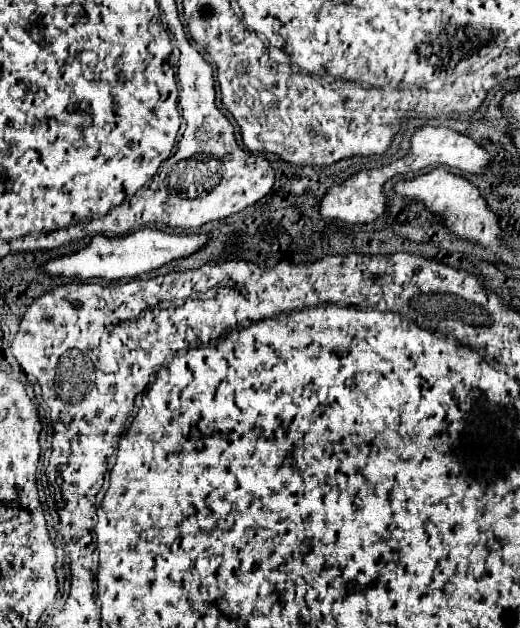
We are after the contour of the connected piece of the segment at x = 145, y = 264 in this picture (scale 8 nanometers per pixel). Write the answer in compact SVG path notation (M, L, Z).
M143 228L139 232L133 232L123 238L107 238L107 236L95 236L89 246L81 248L79 252L71 256L59 256L55 260L49 260L41 266L43 272L51 276L77 276L81 280L87 278L105 278L105 280L117 280L117 278L135 278L145 272L157 270L173 260L187 258L199 250L203 250L209 244L209 234L173 234L163 232L157 228Z

